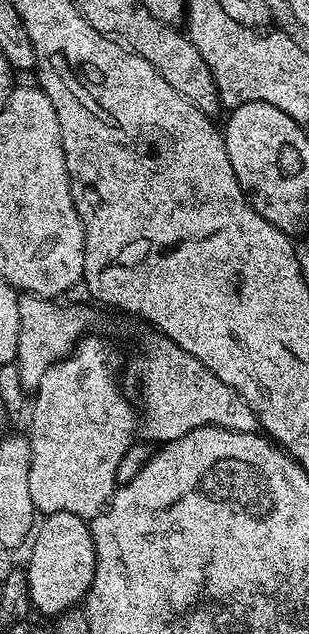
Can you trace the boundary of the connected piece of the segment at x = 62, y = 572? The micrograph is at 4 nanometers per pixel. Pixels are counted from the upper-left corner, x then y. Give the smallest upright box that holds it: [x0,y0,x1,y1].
[26,512,96,617]

